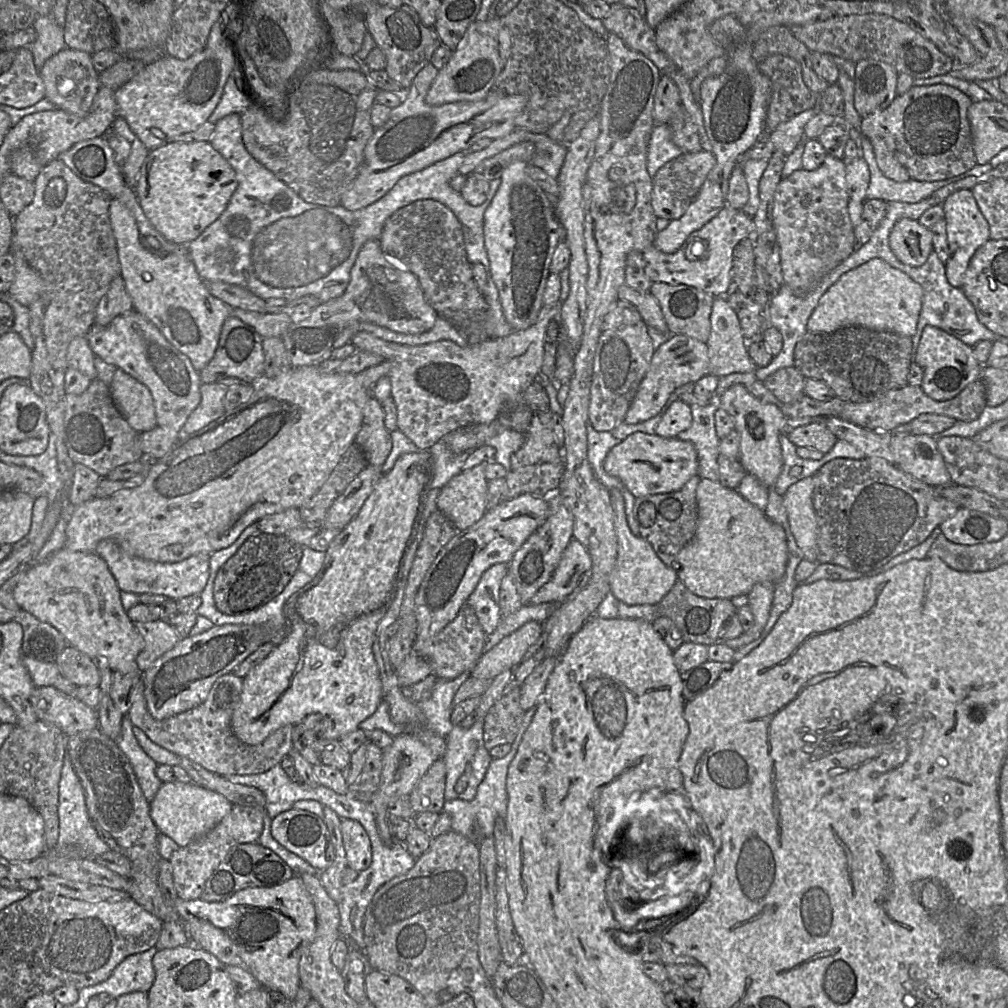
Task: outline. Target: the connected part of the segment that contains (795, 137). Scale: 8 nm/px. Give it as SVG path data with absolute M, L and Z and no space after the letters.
M806 110L787 122L779 124L772 132L767 134L767 139L774 150L785 156L791 154L795 148L804 142L804 130L806 124L812 119L818 110Z

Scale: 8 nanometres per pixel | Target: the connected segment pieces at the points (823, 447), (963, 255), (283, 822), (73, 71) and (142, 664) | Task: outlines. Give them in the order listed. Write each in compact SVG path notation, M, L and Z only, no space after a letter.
M815 420L785 431L789 440L797 447L814 448L822 453L832 449L838 438L823 424Z
M962 189L949 195L942 203L946 223L949 258L945 262L946 277L951 286L961 288L964 274L979 247L990 240L989 224L981 213L972 191Z
M292 808L271 819L271 834L282 846L298 855L319 871L332 865L335 859L335 847L324 820L307 810Z
M65 48L49 58L39 74L45 85L45 98L57 109L84 116L89 112L100 84L100 74L95 70L92 55L74 49Z
M166 620L134 622L144 639L144 648L136 662L140 672L146 670L156 659L172 649L179 641L177 632Z

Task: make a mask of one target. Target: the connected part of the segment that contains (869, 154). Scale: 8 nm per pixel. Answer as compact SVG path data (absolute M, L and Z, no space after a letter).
M862 134L861 147L863 159L870 171L870 182L867 189L867 199L880 199L888 202L917 203L929 198L938 189L969 176L981 176L995 167L991 163L977 164L974 168L956 177L941 181L925 182L910 179L906 182L896 182L887 178L879 169L871 141Z

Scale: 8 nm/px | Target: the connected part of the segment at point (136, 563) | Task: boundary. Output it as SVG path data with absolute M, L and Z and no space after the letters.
M102 539L95 548L95 553L108 565L121 591L140 594L164 595L172 600L198 595L204 590L209 579L210 555L199 553L175 563L160 563L136 556L113 539Z

